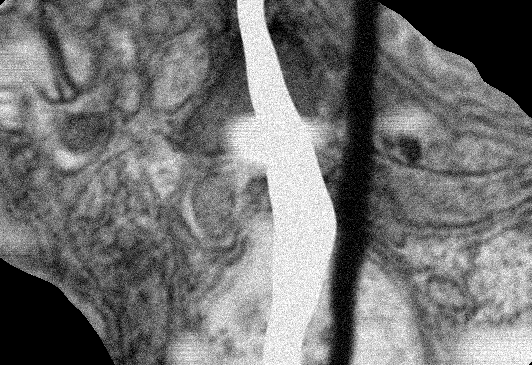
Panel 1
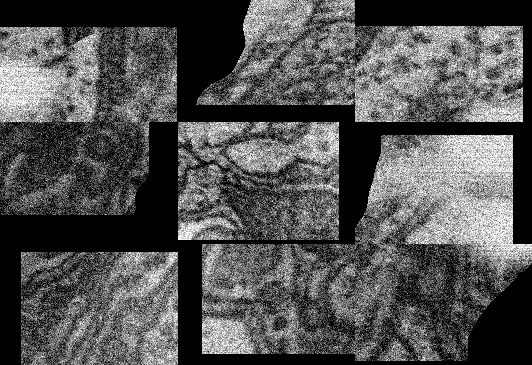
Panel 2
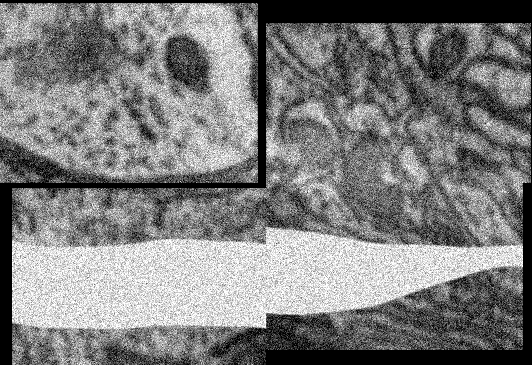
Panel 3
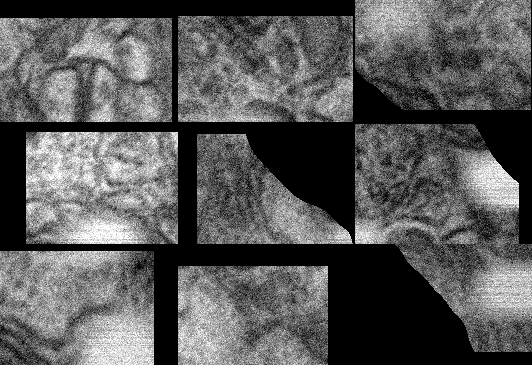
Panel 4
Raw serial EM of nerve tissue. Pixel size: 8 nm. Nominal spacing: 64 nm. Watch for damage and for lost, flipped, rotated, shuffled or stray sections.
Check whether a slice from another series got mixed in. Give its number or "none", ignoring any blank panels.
none

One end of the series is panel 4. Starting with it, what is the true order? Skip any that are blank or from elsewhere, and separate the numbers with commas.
4, 1, 2, 3

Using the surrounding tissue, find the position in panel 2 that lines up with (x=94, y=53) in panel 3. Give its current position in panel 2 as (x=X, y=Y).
(x=445, y=112)

